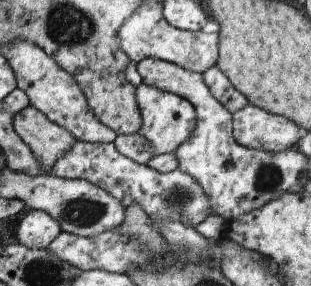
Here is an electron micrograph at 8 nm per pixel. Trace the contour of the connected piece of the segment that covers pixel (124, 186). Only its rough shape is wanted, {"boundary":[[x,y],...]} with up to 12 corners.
{"boundary":[[77,141],[52,174],[124,209],[195,229],[212,215],[190,174],[162,174],[113,143]]}

